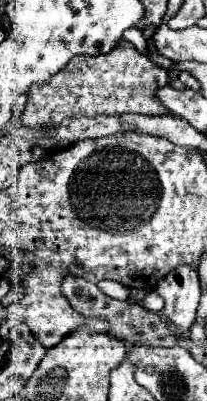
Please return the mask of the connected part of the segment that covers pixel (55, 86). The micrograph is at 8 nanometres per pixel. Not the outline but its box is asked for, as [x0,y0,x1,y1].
[22,41,168,127]

